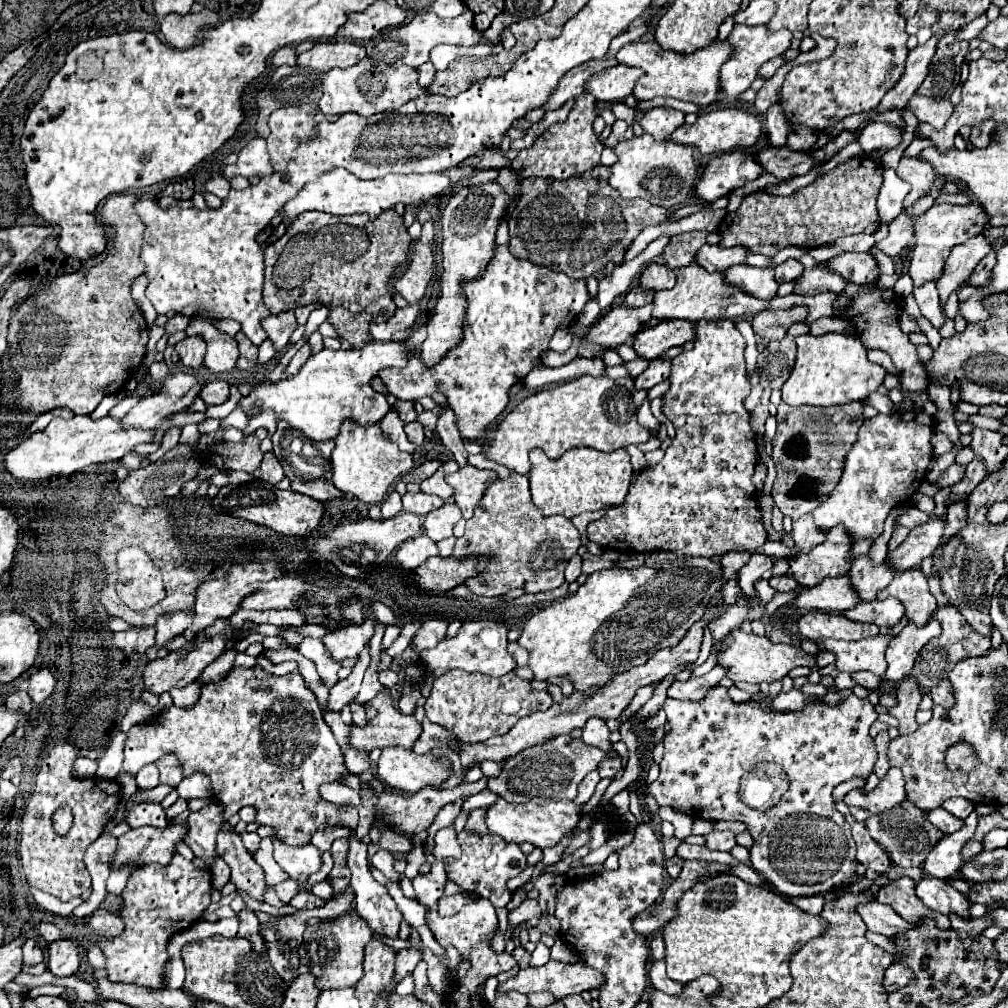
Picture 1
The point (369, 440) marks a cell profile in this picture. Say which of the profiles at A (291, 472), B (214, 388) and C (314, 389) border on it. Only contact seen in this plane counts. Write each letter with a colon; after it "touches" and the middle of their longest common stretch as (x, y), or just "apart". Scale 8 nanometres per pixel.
A: touches (331, 477)
B: apart
C: touches (365, 424)

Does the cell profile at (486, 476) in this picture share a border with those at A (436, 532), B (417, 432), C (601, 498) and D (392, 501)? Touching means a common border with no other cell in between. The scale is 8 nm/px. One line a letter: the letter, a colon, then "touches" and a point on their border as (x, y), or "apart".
A: touches (458, 507)
B: apart
C: apart
D: apart

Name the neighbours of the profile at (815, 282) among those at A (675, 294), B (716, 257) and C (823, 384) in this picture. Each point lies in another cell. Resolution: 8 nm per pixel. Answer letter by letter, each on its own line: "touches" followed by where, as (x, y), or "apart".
A: touches (815, 293)
B: apart
C: apart

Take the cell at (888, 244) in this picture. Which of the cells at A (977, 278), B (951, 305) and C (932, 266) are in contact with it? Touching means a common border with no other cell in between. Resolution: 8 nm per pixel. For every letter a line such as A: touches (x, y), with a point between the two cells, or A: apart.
A: apart
B: apart
C: touches (911, 237)

